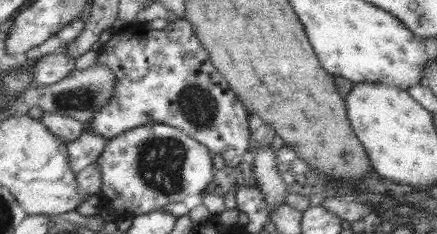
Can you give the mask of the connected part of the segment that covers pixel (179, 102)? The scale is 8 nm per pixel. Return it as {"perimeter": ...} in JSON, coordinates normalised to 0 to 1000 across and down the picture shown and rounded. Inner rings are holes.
{"perimeter":[[[412,77],[384,94],[373,124],[309,103],[275,132],[261,128],[254,162],[233,184],[222,222],[222,269],[256,291],[270,325],[270,355],[252,440],[229,466],[211,517],[199,521],[199,551],[213,551],[222,577],[256,594],[330,534],[384,534],[419,556],[439,598],[471,624],[485,662],[501,654],[515,709],[540,714],[551,697],[551,675],[565,658],[572,620],[568,491],[558,453],[540,427],[535,393],[522,376],[508,316],[485,278],[481,231],[467,209],[435,94]]]}

